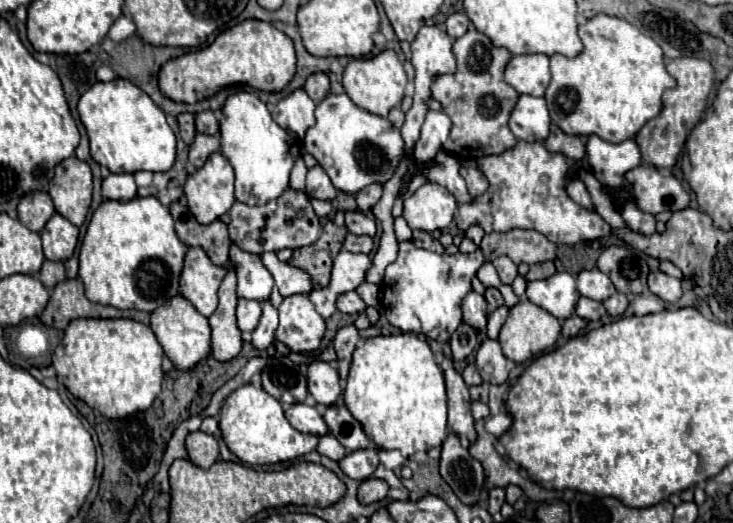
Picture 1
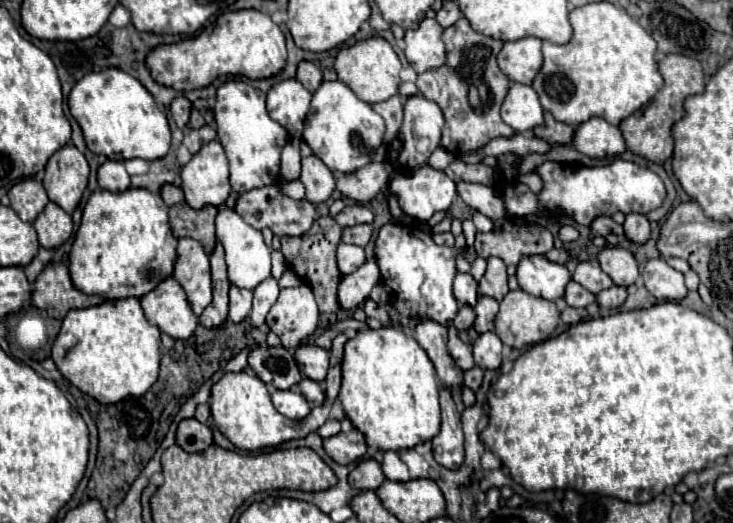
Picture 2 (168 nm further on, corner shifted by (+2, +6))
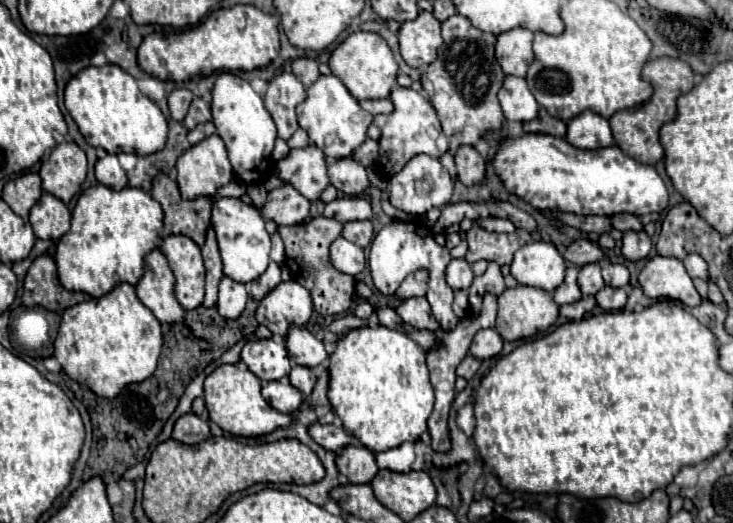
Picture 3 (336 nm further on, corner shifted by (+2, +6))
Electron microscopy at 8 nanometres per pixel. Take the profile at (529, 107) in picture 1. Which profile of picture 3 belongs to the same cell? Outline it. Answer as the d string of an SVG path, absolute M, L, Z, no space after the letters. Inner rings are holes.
M507 76L503 88L499 90L499 104L509 122L529 122L537 118L539 104L527 82L517 76Z

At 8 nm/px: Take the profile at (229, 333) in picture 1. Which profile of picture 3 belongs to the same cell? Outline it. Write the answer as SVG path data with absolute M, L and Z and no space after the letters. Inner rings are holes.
M209 228L207 230L207 240L205 246L201 248L203 252L203 262L205 262L205 270L207 270L207 284L205 284L205 308L213 308L217 304L217 292L219 292L219 282L223 278L223 264L221 264L221 256L219 256L219 246L217 246L217 238L215 232Z

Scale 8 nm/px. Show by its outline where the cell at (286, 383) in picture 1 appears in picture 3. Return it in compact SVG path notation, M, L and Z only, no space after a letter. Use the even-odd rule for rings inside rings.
M273 338L247 342L243 346L241 360L261 382L281 380L291 372L291 362L285 346Z

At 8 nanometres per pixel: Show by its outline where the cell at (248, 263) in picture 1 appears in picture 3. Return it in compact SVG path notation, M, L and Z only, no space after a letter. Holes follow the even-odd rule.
M219 198L213 202L211 224L217 234L225 276L229 276L235 282L247 284L259 278L267 270L271 240L265 230L265 222L255 206L243 204L239 198Z

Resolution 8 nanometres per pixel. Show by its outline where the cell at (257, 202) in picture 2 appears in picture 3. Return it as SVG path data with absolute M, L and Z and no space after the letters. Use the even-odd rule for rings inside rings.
M283 186L267 196L259 212L265 222L273 220L277 226L297 226L307 218L309 206L311 202L303 198L293 186Z

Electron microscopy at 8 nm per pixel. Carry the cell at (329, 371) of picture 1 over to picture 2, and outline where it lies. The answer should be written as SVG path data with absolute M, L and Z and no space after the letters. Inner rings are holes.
M315 344L299 346L295 350L295 360L301 366L303 376L317 380L317 382L325 380L327 368L329 368L329 352L323 350L321 346L315 346Z

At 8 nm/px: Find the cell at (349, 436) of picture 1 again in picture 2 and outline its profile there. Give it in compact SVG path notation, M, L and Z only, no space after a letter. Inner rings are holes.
M303 378L297 386L299 386L301 394L307 398L309 404L319 406L319 404L325 402L325 390L323 390L323 384L321 382L313 382L309 378Z

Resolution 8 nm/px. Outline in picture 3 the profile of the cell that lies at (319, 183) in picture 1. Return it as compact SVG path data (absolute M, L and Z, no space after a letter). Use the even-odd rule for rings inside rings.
M313 144L307 148L291 150L287 158L275 162L273 172L311 202L319 200L323 190L331 184L327 176L325 154Z

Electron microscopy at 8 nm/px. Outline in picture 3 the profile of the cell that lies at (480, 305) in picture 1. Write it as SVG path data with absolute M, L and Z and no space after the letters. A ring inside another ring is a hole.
M451 260L447 266L447 284L453 290L467 290L473 282L471 266L465 260Z

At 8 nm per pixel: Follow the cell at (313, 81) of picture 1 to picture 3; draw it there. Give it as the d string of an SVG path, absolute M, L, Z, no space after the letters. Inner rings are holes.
M311 58L293 60L293 74L303 82L303 86L311 86L319 78L317 62L311 60Z

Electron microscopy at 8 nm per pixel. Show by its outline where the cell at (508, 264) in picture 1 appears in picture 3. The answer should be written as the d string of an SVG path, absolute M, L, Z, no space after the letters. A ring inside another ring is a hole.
M489 262L487 272L479 278L473 280L475 290L483 296L483 294L493 294L499 296L505 292L505 282L503 282L503 274L501 274L501 266L497 262Z

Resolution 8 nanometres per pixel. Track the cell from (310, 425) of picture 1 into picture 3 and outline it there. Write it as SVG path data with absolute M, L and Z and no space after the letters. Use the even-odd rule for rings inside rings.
M283 378L281 382L267 382L263 386L263 398L283 414L295 414L305 402L303 394L295 386L291 386L287 378Z

